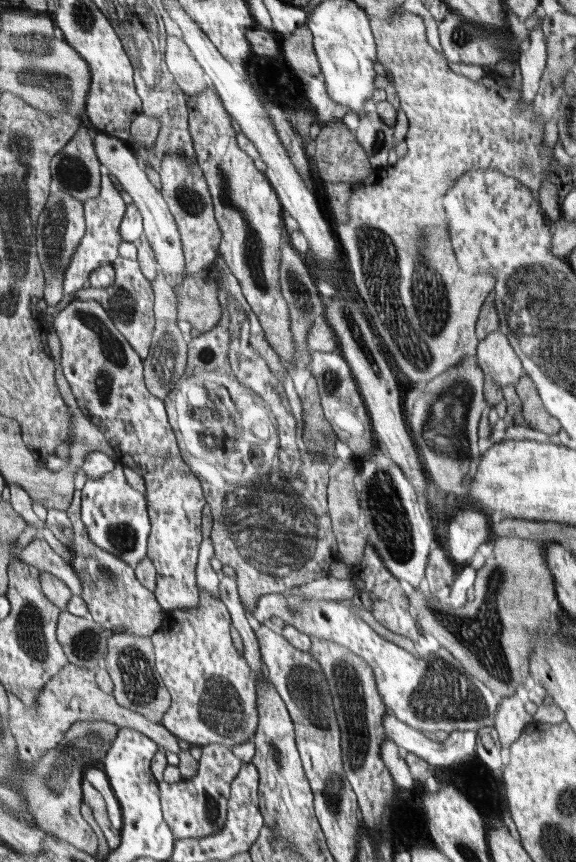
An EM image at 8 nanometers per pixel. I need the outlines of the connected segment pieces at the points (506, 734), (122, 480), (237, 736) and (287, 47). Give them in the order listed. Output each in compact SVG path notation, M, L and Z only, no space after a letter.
M518 695L500 698L498 716L493 727L499 734L502 747L509 748L532 722L533 716L526 712Z
M115 468L116 472L110 472L98 479L88 479L82 492L82 511L84 525L87 526L88 537L92 542L119 556L126 564L131 565L133 569L136 565L146 557L146 542L151 531L151 524L148 517L148 509L146 507L146 499L142 492L132 488L124 474L122 468Z
M200 590L200 594L202 601L198 607L170 612L159 630L150 636L155 648L156 671L171 694L171 705L164 713L161 725L192 746L205 747L216 743L232 748L235 744L254 740L258 731L258 689L246 659L232 643L230 627L233 622L227 606L220 597L212 596L207 590Z
M307 26L298 27L282 41L282 51L287 64L305 85L311 77L319 76L322 67L315 52L314 36Z

